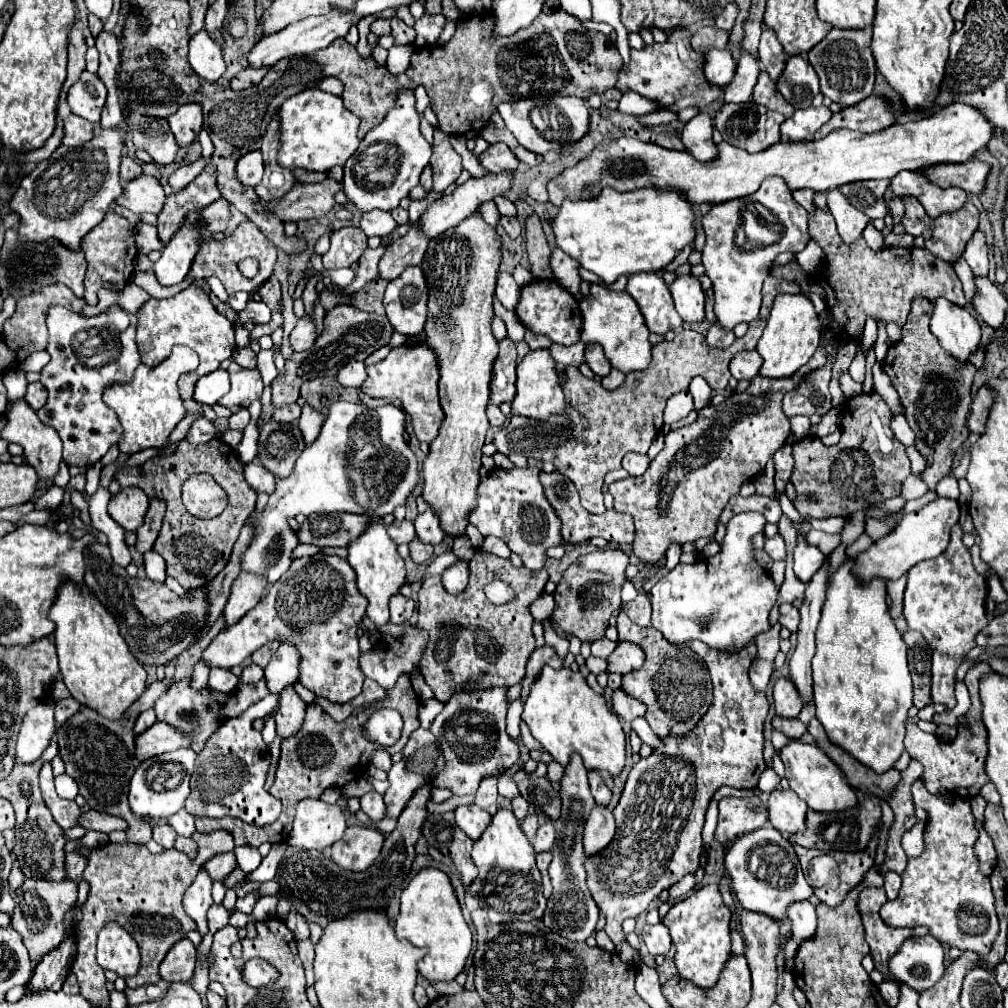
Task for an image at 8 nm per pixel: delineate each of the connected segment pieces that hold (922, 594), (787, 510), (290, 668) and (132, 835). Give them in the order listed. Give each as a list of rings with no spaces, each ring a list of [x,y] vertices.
[[[961,525],[951,529],[951,541],[945,553],[931,561],[921,561],[907,573],[903,615],[909,629],[919,629],[931,645],[931,699],[933,703],[943,703],[947,709],[955,707],[955,671],[967,651],[975,647],[975,633],[987,625],[985,599],[987,583],[973,569],[971,553],[963,545]]]
[[[783,494],[780,497],[780,505],[783,511],[783,514],[788,516],[791,520],[797,523],[801,523],[803,520],[799,522],[799,512],[795,509],[791,501],[789,501],[788,497]]]
[[[283,641],[279,649],[273,653],[269,665],[265,667],[265,679],[271,693],[281,693],[281,689],[289,683],[295,683],[299,677],[301,655],[299,649],[291,641]]]
[[[173,663],[165,665],[165,681],[155,681],[145,689],[145,693],[127,709],[129,723],[125,721],[113,721],[97,711],[85,707],[77,715],[65,721],[65,725],[57,731],[59,739],[59,755],[65,761],[67,775],[71,775],[79,783],[79,793],[87,799],[87,805],[97,811],[111,811],[113,815],[123,817],[129,823],[127,839],[131,843],[147,843],[151,841],[151,825],[147,821],[137,819],[127,803],[127,789],[129,779],[135,771],[135,765],[139,763],[135,759],[135,733],[133,733],[133,719],[139,717],[141,711],[153,707],[153,703],[167,691],[167,681],[173,677]]]

